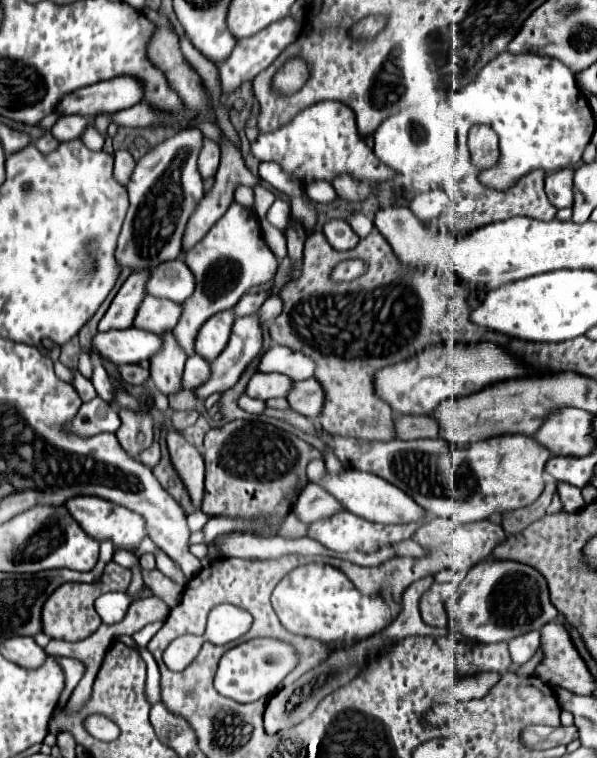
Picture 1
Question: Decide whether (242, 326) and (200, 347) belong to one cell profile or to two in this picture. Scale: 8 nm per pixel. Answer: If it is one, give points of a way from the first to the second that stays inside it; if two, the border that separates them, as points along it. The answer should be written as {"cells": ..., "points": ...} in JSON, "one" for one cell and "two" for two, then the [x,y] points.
{"cells":"two","points":[[211,362],[219,357],[221,351],[227,346],[231,336],[231,329],[233,328],[233,321],[236,319],[237,314]]}

